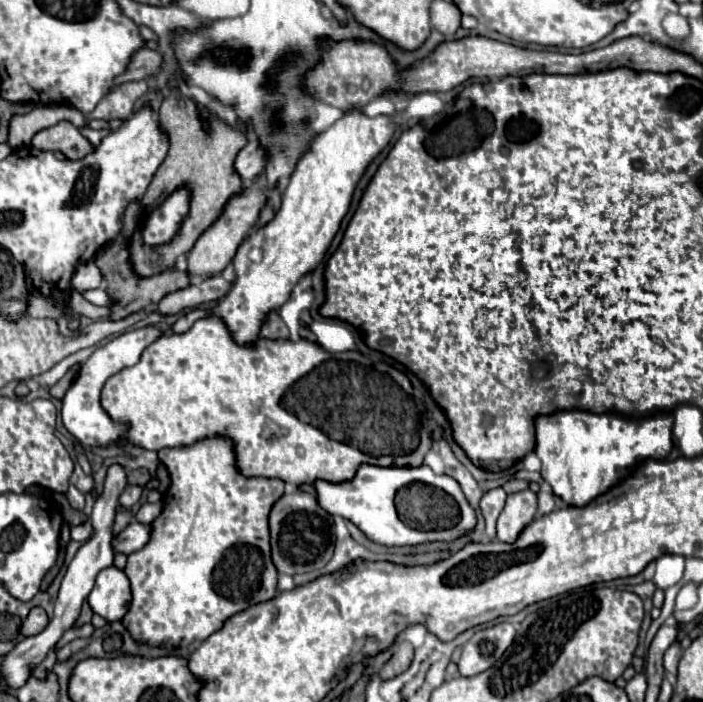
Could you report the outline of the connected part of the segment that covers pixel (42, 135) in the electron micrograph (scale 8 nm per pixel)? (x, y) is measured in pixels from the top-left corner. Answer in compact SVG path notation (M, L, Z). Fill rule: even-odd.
M58 122L52 128L46 128L38 132L32 138L32 146L36 150L50 150L50 152L62 152L70 160L84 158L88 152L92 152L92 144L80 134L80 130L70 122Z

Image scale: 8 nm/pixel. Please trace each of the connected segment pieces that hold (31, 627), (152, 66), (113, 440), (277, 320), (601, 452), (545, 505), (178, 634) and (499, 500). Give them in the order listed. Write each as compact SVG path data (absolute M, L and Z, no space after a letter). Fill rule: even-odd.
M32 608L30 614L28 614L28 618L22 622L20 632L22 632L24 636L34 636L34 634L42 632L42 630L46 628L46 624L48 624L46 612L44 612L42 608Z
M140 48L128 62L128 72L120 74L118 78L114 78L114 86L120 86L124 82L132 82L132 80L142 80L150 74L156 74L160 68L162 56L150 48Z
M144 326L144 328L124 332L122 336L110 340L108 344L96 348L94 354L84 364L80 364L78 376L74 378L66 396L62 398L62 412L60 412L66 430L80 444L94 446L94 448L108 448L108 446L118 446L120 440L126 438L128 426L124 422L114 422L108 416L108 412L100 404L100 390L104 388L104 384L110 376L114 376L116 372L120 372L128 366L134 366L140 360L142 350L146 350L146 346L156 342L160 336L162 336L162 332L156 326Z
M272 312L266 320L266 324L262 326L262 336L264 338L270 338L270 340L290 340L290 334L288 334L288 328L286 324L282 322L282 318Z
M564 410L534 420L536 454L542 460L542 478L568 506L586 506L598 494L624 480L642 460L664 460L672 450L672 412L656 412L646 418L624 418L616 412L594 414L588 410Z
M540 492L538 494L538 514L548 514L554 510L554 496L548 492Z
M206 436L190 446L182 446L182 448L162 448L158 450L158 456L160 460L164 462L164 466L168 468L170 472L170 488L164 496L164 510L162 514L152 522L152 536L150 536L150 542L138 550L138 552L132 552L128 556L128 564L124 568L126 576L130 578L130 584L132 584L132 604L130 604L130 610L128 614L122 618L124 626L130 630L132 638L136 642L146 642L146 644L154 644L154 646L166 646L166 648L182 648L182 646L188 646L192 644L194 640L206 640L210 634L218 632L224 622L236 614L236 612L242 612L254 604L260 604L260 602L266 602L270 598L276 596L276 568L270 560L270 534L268 534L268 514L274 506L274 502L278 498L282 498L284 494L284 482L282 480L272 480L272 478L248 478L240 472L238 468L238 458L236 458L236 450L234 450L234 442L232 438L228 436Z
M494 488L494 490L488 490L482 500L480 500L480 510L484 514L484 520L486 520L486 532L490 536L490 540L496 538L496 520L504 508L504 502L506 502L506 492L502 488Z

